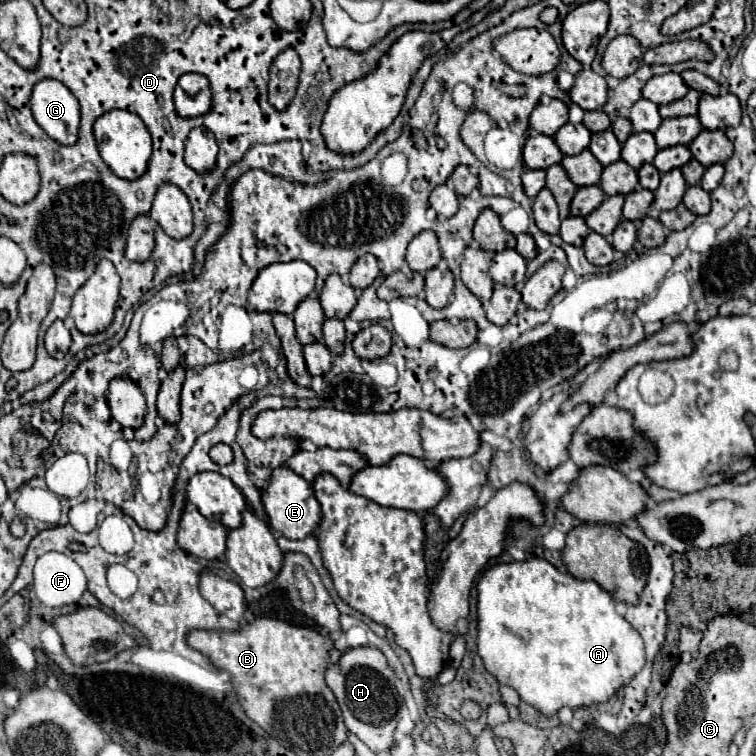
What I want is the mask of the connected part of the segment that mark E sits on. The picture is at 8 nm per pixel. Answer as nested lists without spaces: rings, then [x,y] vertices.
[[[287,466],[275,468],[275,472],[271,474],[271,480],[269,480],[267,488],[263,488],[261,496],[263,496],[263,508],[269,516],[271,528],[281,532],[285,538],[289,538],[289,540],[305,538],[307,534],[315,532],[315,528],[319,526],[321,508],[319,508],[317,498],[311,492],[309,482],[303,480],[301,476],[297,476],[295,472],[291,472]]]

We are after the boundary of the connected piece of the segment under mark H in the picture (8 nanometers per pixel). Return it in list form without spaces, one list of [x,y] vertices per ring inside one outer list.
[[[373,646],[347,650],[337,664],[327,668],[325,682],[337,696],[349,732],[363,740],[375,754],[387,752],[395,740],[399,704],[395,696],[395,672],[391,672],[383,652]]]

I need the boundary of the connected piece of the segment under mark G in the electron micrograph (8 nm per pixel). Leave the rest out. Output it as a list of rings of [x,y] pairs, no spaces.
[[[39,80],[31,94],[35,122],[59,144],[75,144],[79,128],[79,102],[59,80]]]

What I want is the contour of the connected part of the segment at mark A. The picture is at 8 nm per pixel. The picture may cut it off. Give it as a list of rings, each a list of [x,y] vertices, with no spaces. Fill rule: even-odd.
[[[545,558],[495,564],[481,576],[477,592],[477,654],[499,684],[515,688],[523,702],[529,702],[543,714],[555,714],[563,706],[577,708],[607,702],[617,688],[625,686],[645,664],[643,640],[635,628],[615,612],[613,598],[597,582],[583,582],[571,574],[561,574]]]

